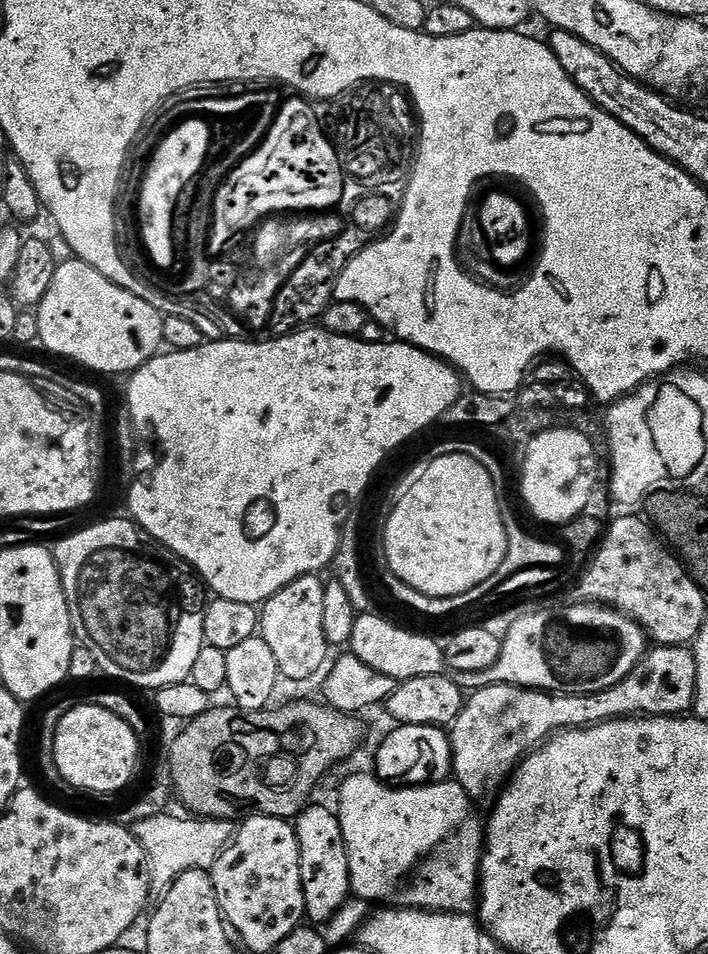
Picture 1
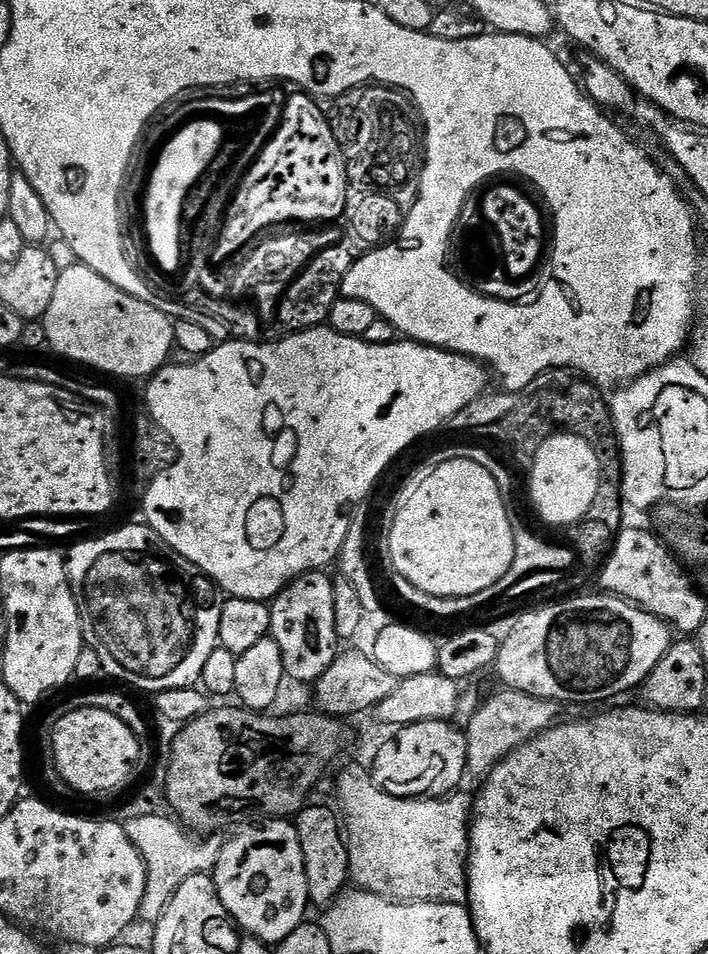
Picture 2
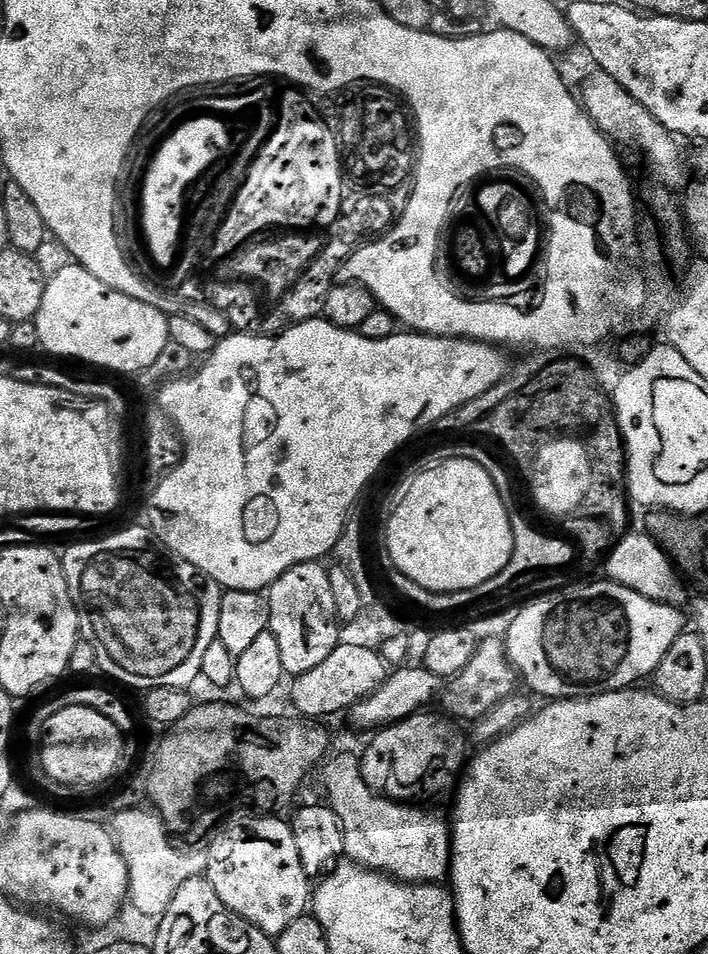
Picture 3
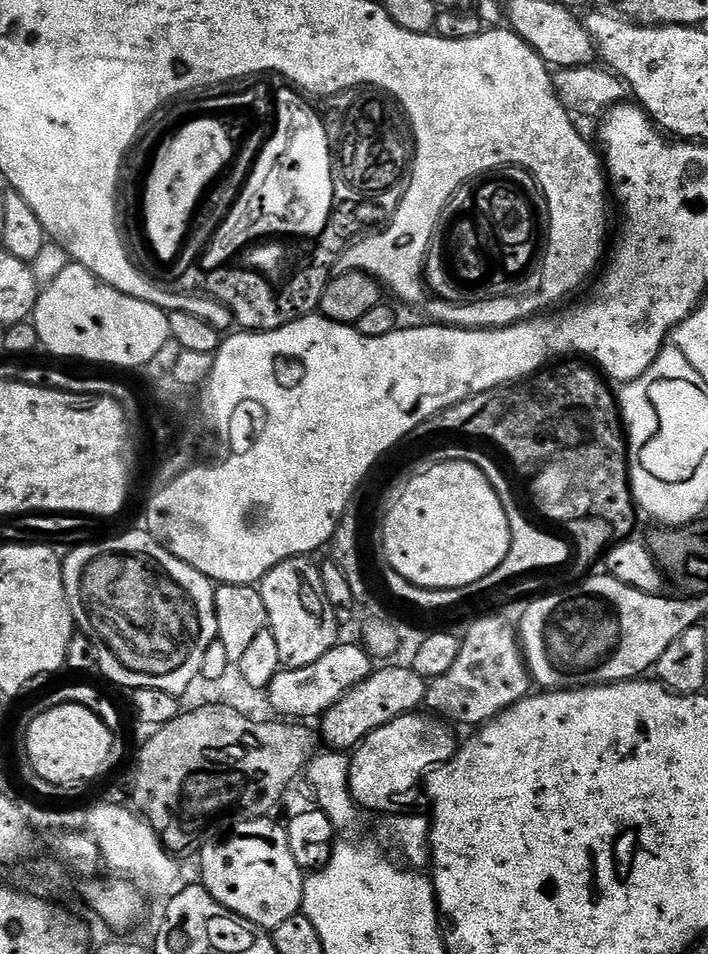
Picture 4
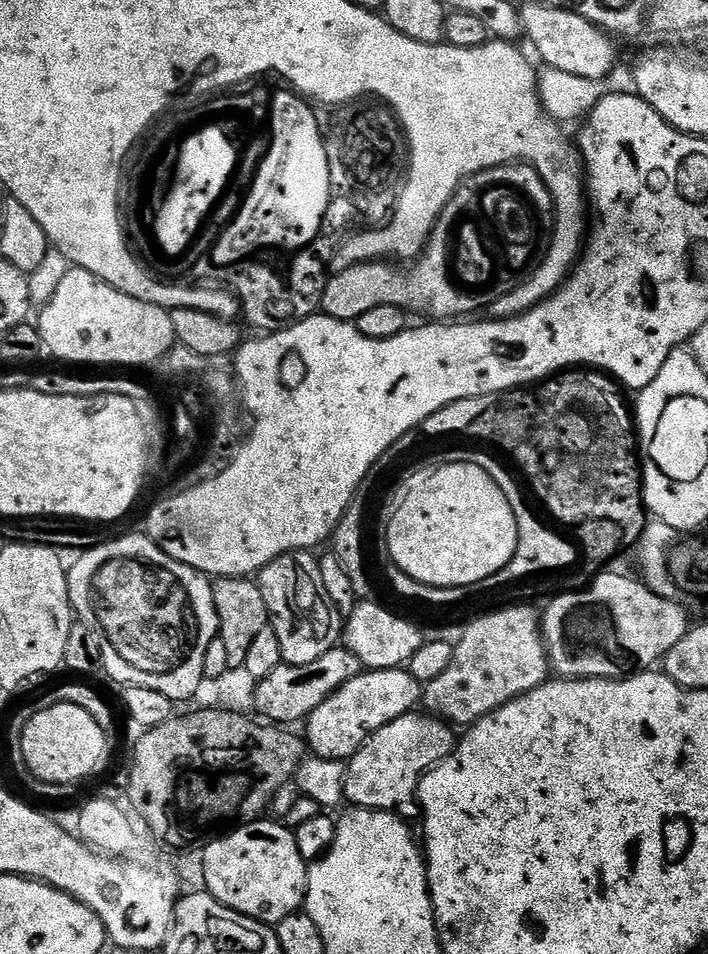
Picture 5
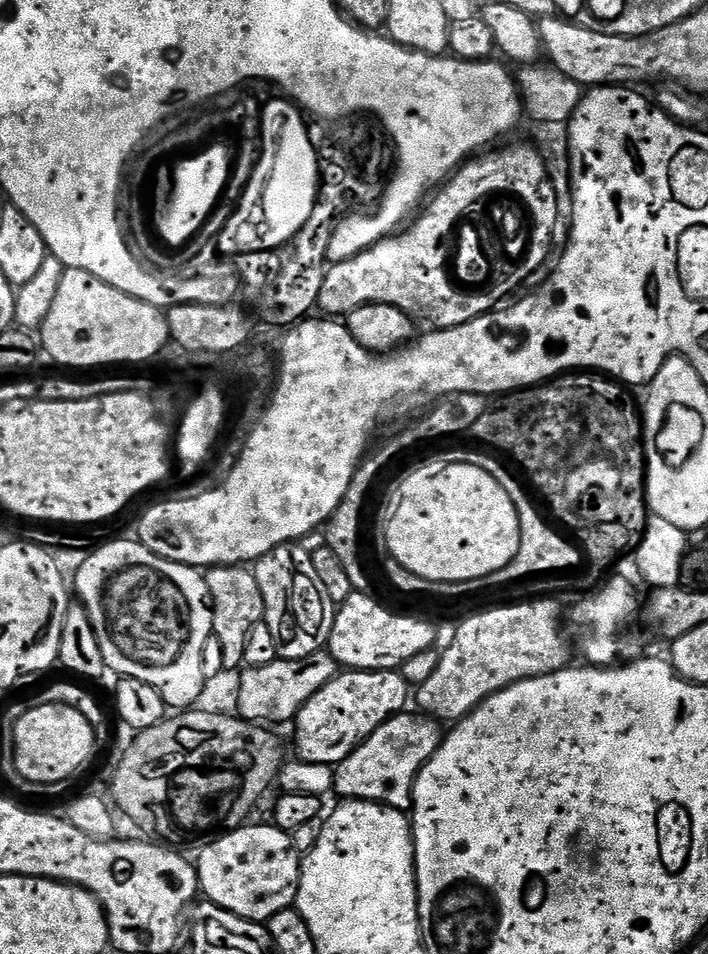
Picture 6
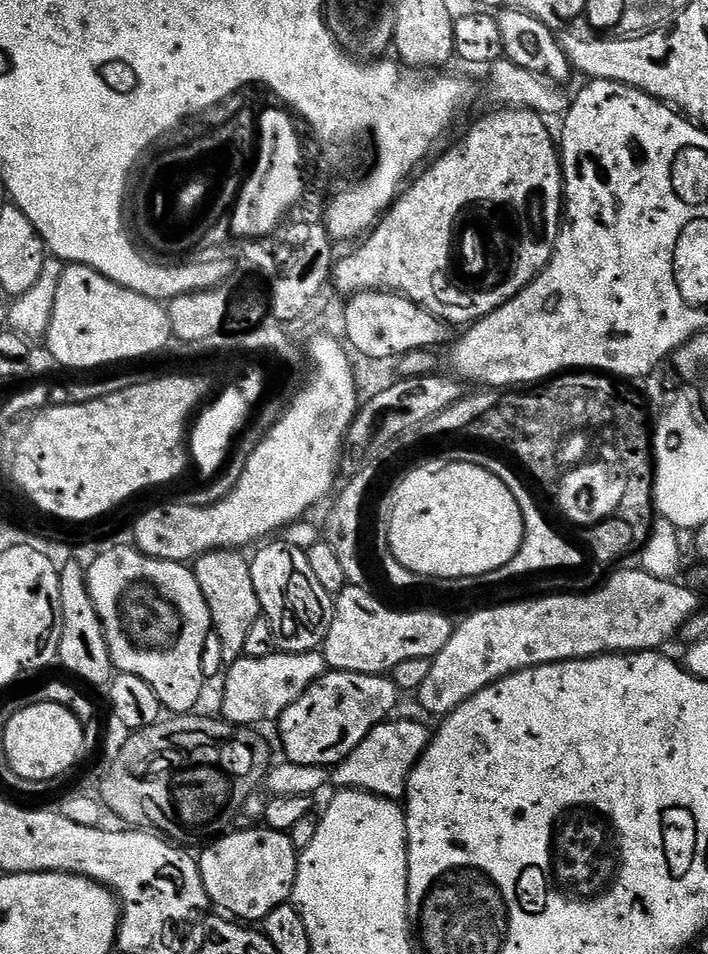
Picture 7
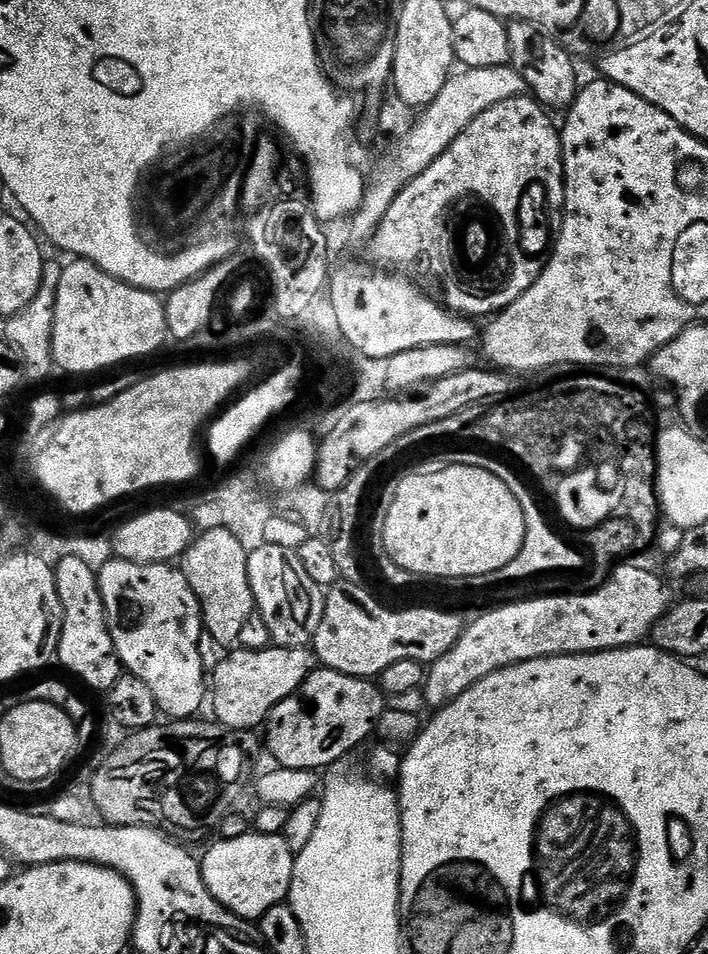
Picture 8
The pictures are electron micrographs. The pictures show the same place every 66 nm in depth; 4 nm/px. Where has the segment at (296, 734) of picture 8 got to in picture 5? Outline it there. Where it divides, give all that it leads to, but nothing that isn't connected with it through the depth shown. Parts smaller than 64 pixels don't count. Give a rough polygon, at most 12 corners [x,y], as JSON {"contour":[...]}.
{"contour":[[407,667],[361,671],[308,715],[317,760],[347,762],[421,703]]}

